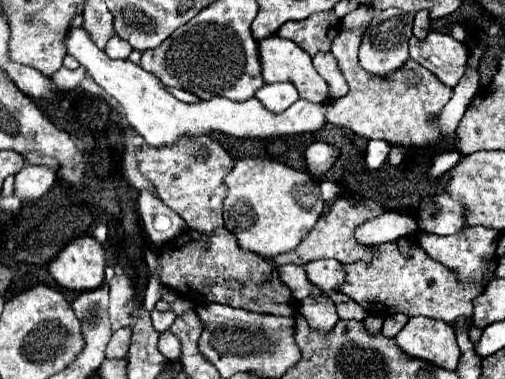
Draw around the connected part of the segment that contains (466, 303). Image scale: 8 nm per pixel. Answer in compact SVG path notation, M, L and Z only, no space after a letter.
M411 239L411 255L405 257L399 251L397 241L371 245L375 249L375 255L371 263L347 263L345 269L345 281L339 287L341 293L357 301L369 315L395 315L405 313L409 317L431 317L431 319L443 319L451 327L459 317L465 317L465 331L473 327L471 315L473 315L473 299L485 291L483 283L465 283L457 279L457 273L443 267L443 263L431 259L419 241Z

